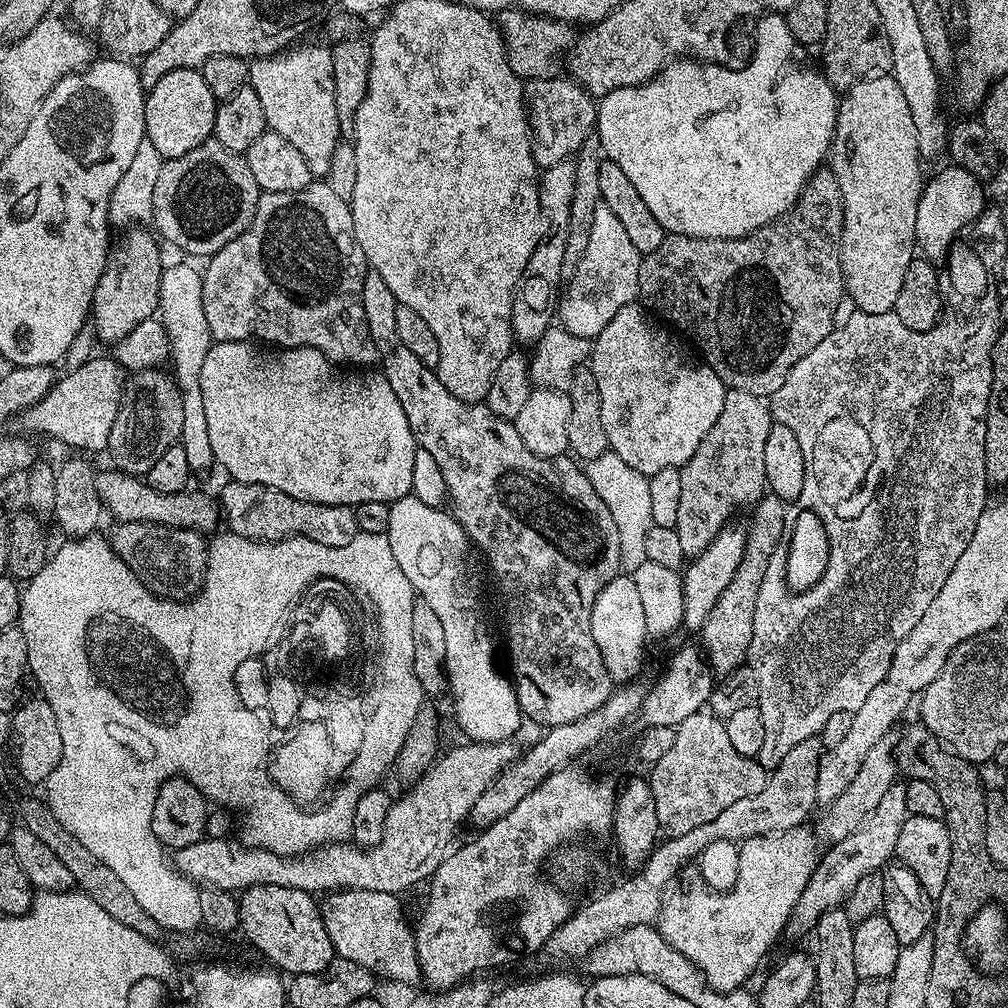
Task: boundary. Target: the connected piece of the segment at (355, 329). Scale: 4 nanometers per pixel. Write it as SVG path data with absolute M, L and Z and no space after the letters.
M313 182L302 190L293 192L261 192L258 206L250 226L238 238L226 242L222 250L207 257L205 268L202 268L202 310L206 310L206 326L210 330L213 341L246 340L263 342L268 346L281 348L313 348L341 366L372 366L378 357L374 350L374 338L370 338L370 326L366 326L366 314L362 310L362 282L364 273L369 271L368 260L362 254L362 246L358 246L358 238L354 238L354 218L349 201L338 198L334 190L330 190L327 182Z

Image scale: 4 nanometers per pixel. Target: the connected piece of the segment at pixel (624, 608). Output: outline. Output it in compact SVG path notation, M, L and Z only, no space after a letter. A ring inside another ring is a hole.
M631 575L615 576L606 586L602 586L602 594L594 602L594 610L590 618L590 630L594 634L594 642L602 654L602 662L610 670L610 678L620 686L635 681L644 664L644 640L649 639L646 630L646 617L642 611L642 602L638 590L634 586Z

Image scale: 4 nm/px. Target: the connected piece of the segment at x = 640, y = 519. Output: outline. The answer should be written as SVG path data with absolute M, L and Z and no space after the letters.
M610 450L598 458L587 461L586 471L590 478L590 486L598 490L598 498L606 502L606 510L610 510L610 518L614 518L614 526L618 526L618 542L620 543L620 567L625 573L632 573L646 562L646 533L652 528L650 518L650 486L648 477L634 466L626 466L618 454Z

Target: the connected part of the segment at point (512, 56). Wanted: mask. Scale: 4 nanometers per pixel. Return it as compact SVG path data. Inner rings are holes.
M519 6L495 13L494 19L504 39L510 70L514 70L514 74L518 74L521 80L550 80L561 75L562 65L578 35L573 25L567 24L565 20L526 12Z

